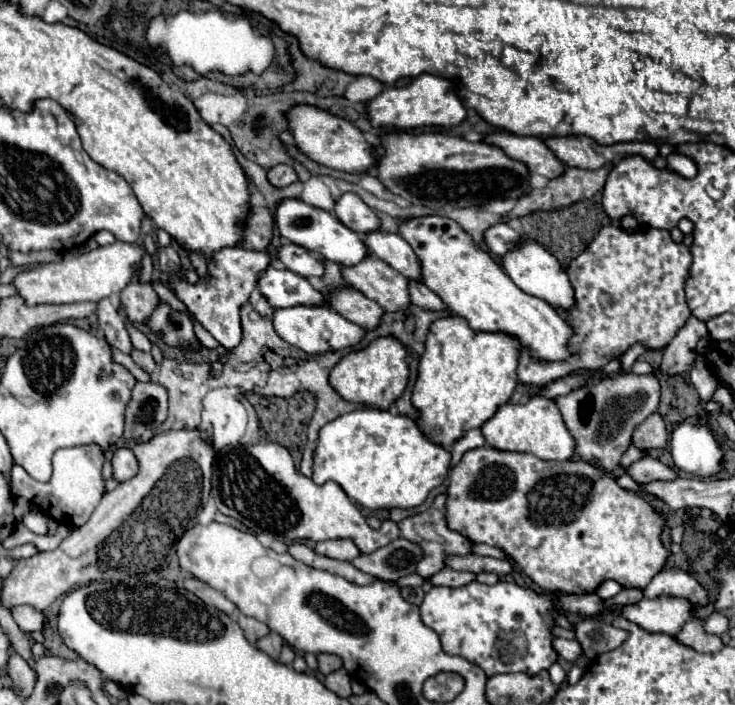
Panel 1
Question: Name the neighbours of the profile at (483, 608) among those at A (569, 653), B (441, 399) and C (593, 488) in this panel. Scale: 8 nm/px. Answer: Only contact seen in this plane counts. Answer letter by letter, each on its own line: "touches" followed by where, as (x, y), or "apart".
A: touches (553, 647)
B: apart
C: touches (574, 593)

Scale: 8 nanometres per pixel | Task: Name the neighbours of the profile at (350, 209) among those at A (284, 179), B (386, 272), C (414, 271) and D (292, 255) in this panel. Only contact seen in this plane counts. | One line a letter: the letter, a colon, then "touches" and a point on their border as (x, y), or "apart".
A: apart
B: apart
C: touches (371, 230)
D: apart

